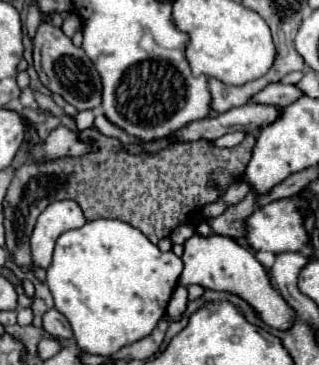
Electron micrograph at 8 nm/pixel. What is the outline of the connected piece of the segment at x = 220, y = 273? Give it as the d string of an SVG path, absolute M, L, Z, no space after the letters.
M195 233L183 243L185 251L183 251L183 273L179 277L179 283L189 287L193 283L205 287L205 289L213 289L213 291L227 291L231 295L241 297L243 301L247 301L255 313L259 315L259 319L279 331L287 331L293 327L297 313L295 309L285 301L285 297L279 293L279 289L273 287L273 283L269 281L267 269L255 259L255 255L251 251L247 251L245 247L241 247L235 239L225 237L225 235L209 235L203 237Z

